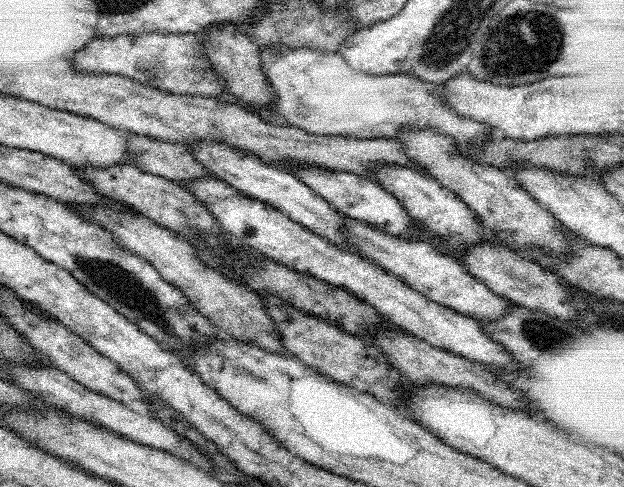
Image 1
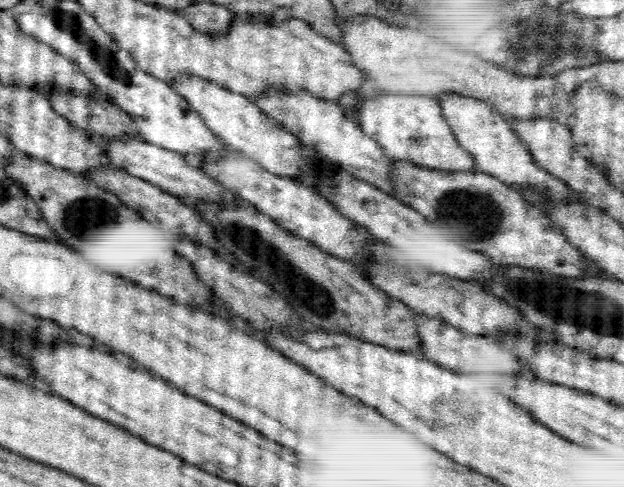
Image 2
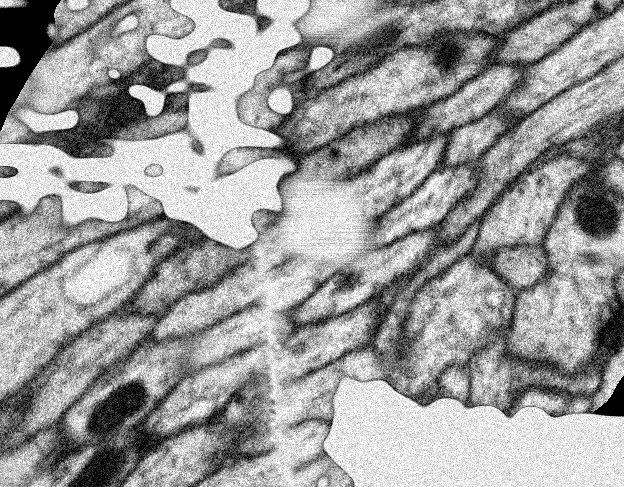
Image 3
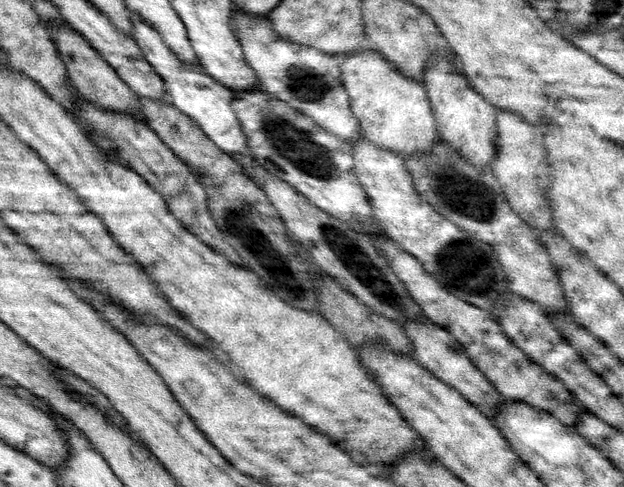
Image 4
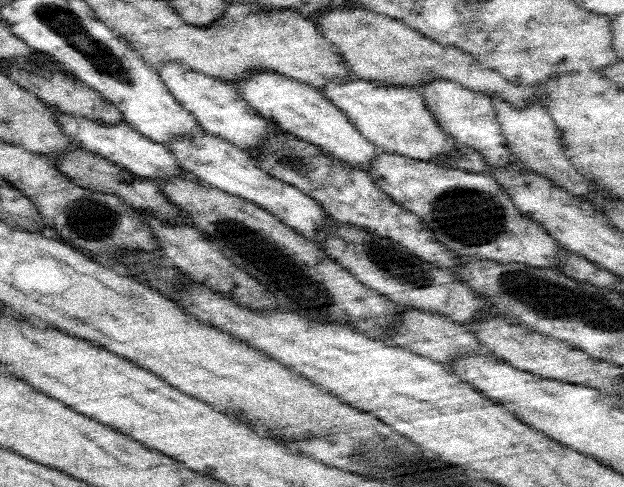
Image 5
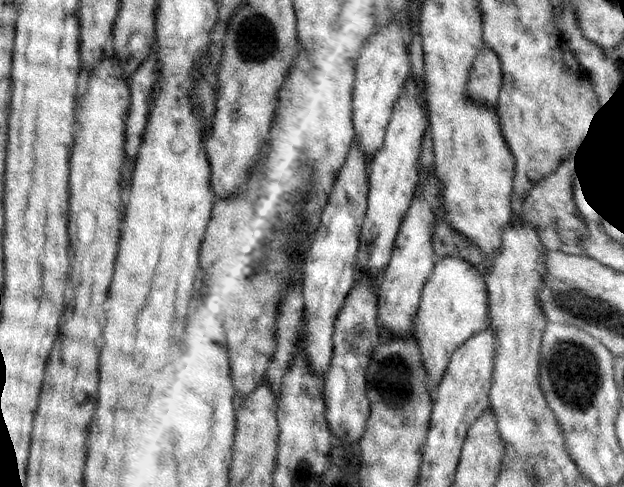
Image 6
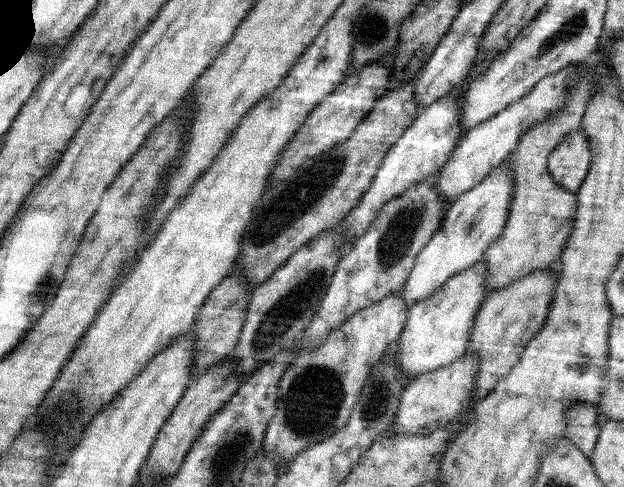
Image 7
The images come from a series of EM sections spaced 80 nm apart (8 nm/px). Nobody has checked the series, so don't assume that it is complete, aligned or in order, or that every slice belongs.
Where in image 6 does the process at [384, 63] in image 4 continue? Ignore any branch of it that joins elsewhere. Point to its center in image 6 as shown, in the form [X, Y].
[453, 308]

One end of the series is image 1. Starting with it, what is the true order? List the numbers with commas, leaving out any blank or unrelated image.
1, 3, 6, 2, 5, 7, 4

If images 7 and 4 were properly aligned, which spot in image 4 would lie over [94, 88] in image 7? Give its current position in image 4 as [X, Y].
[130, 434]

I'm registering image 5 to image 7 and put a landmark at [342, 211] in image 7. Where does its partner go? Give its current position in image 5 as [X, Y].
[275, 219]

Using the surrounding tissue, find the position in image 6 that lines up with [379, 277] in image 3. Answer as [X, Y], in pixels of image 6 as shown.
[389, 221]

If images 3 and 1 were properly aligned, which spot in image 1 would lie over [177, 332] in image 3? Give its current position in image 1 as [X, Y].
[456, 324]

